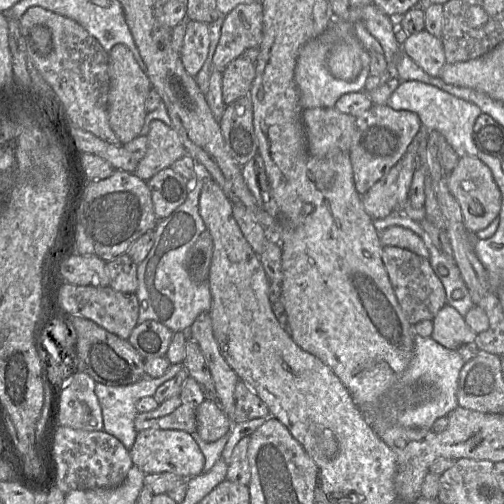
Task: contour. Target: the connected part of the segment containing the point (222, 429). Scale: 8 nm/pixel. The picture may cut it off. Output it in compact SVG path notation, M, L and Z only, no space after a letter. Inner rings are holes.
M204 400L196 408L196 432L205 442L215 442L231 431L233 422L220 406Z

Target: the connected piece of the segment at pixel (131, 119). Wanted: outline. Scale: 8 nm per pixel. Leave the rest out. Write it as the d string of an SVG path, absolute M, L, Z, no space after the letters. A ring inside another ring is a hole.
M124 44L114 45L108 54L108 122L122 145L140 135L146 117L145 103L152 85Z

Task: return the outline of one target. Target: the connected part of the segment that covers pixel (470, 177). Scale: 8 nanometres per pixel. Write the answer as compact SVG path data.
M472 156L459 158L448 177L448 189L459 204L464 227L470 234L485 229L498 218L501 208L501 193L494 181L491 170L482 161Z

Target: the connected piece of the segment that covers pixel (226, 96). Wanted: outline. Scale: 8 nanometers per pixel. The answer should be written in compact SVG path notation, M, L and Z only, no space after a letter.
M243 56L227 65L222 72L222 98L225 105L249 94L255 74L255 63Z

